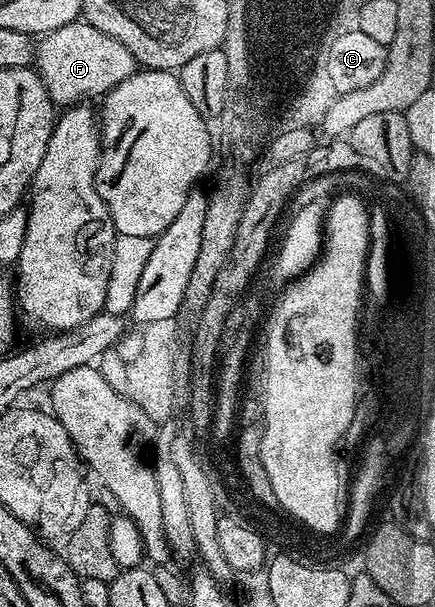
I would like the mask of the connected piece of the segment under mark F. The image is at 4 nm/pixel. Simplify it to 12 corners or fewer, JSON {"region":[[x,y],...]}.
{"region":[[83,19],[43,34],[34,68],[57,106],[103,98],[138,71]]}

